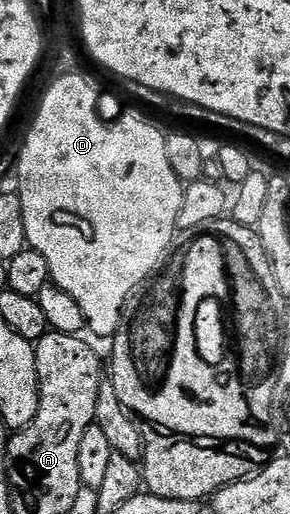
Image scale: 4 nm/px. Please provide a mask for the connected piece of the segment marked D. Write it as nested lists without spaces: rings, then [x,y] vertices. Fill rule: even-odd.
[[[65,78],[65,82],[57,82],[53,85],[53,90],[49,90],[49,98],[45,98],[45,106],[41,106],[37,126],[33,126],[29,146],[25,146],[25,154],[21,158],[21,191],[25,202],[23,228],[27,230],[27,243],[32,250],[39,252],[39,256],[43,256],[43,260],[47,260],[51,281],[63,288],[63,292],[67,292],[79,304],[79,308],[83,308],[88,333],[98,334],[105,340],[112,339],[117,333],[117,326],[121,323],[121,311],[126,309],[127,303],[134,297],[133,289],[166,261],[174,245],[173,234],[178,233],[177,217],[183,204],[185,186],[179,176],[175,176],[171,163],[167,160],[165,139],[166,135],[161,134],[159,127],[152,126],[147,119],[136,118],[133,114],[125,114],[122,118],[114,117],[107,123],[97,121],[97,118],[93,118],[93,93],[89,86],[85,86],[81,78]]]

